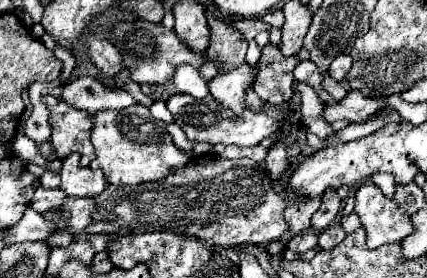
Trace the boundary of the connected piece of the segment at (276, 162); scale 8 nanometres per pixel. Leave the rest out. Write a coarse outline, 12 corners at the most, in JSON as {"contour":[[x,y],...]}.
{"contour":[[274,144],[266,156],[266,170],[280,180],[288,166],[286,146]]}

